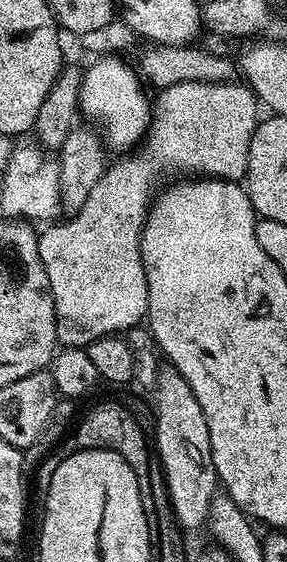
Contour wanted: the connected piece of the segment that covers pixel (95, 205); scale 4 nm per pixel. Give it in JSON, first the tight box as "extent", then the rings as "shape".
{"extent":[38,83,260,346],"shape":[[[176,83],[167,89],[157,90],[156,96],[152,101],[152,116],[145,140],[129,155],[119,156],[122,158],[115,165],[114,162],[107,164],[106,172],[100,175],[100,179],[96,179],[80,211],[62,219],[66,221],[60,222],[59,225],[50,225],[38,233],[40,263],[44,263],[44,271],[48,271],[59,346],[88,346],[101,337],[121,334],[121,329],[133,330],[137,326],[134,324],[141,317],[143,320],[147,316],[148,279],[144,275],[140,239],[158,177],[164,176],[165,173],[182,173],[178,175],[201,175],[206,179],[235,183],[245,178],[248,147],[252,143],[254,128],[260,120],[260,102],[249,85]]]}

